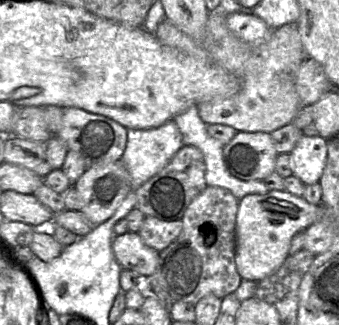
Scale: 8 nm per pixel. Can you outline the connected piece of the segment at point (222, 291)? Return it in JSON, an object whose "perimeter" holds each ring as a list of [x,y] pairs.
{"perimeter":[[[207,185],[187,207],[179,236],[159,252],[156,271],[144,279],[147,287],[161,286],[173,301],[193,305],[208,295],[222,299],[233,293],[242,280],[235,263],[238,208],[239,200],[229,190]]]}

